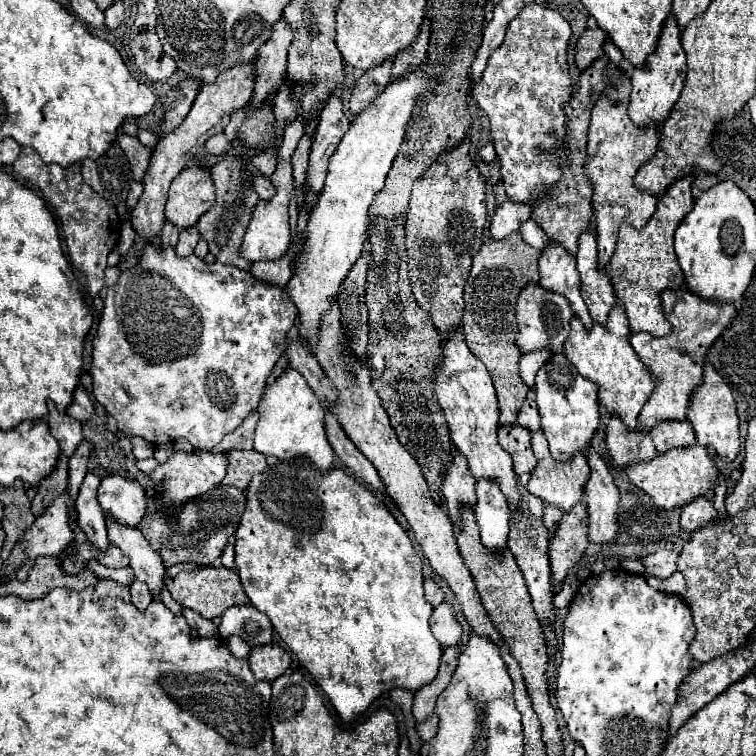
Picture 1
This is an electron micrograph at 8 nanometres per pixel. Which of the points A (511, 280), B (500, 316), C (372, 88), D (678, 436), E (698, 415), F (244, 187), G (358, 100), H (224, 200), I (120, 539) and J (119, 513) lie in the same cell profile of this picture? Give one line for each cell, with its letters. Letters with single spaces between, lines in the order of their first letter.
A B
C G
D
E
F H
I
J

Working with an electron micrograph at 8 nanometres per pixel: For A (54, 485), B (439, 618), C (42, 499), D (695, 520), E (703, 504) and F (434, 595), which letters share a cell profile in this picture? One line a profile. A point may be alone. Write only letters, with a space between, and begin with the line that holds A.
A C
B
D E
F

